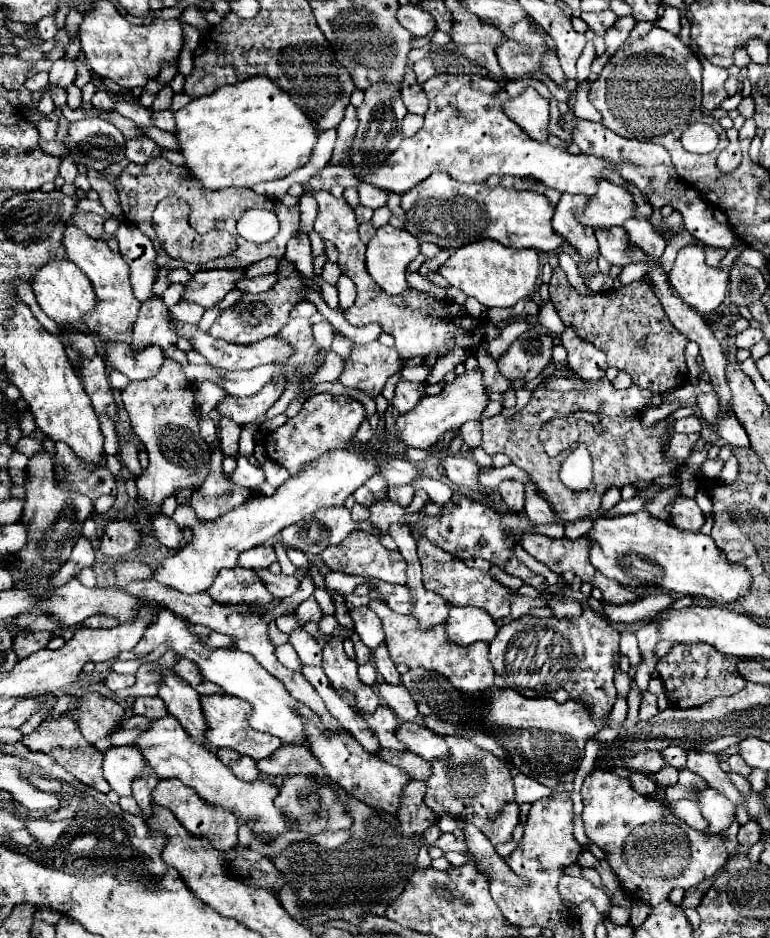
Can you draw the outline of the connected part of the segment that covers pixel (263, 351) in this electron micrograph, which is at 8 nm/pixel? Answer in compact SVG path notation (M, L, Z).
M174 321L174 329L178 331L180 337L188 337L194 345L194 349L198 353L202 353L210 365L218 367L218 369L226 369L226 371L238 371L238 369L254 369L258 365L264 363L274 363L280 361L284 363L290 355L292 355L292 347L288 347L288 343L284 343L284 337L280 335L272 335L268 339L262 339L260 343L250 343L250 345L232 345L228 341L222 339L214 339L208 333L200 331L198 325L190 325L190 323L182 323L182 321Z

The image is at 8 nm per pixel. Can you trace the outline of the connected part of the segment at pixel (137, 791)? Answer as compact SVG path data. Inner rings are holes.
M152 775L152 777L146 777L146 779L136 779L134 781L134 791L132 791L132 797L138 801L140 809L142 809L142 815L148 815L150 811L150 803L152 803L152 791L156 787L158 779Z

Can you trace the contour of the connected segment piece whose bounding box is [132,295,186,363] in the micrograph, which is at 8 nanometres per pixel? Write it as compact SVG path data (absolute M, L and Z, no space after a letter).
M154 295L152 299L144 301L134 323L132 347L142 349L148 345L158 345L170 359L186 363L186 353L176 347L178 335L172 331L172 323L168 323L168 319L172 319L172 313L162 297Z

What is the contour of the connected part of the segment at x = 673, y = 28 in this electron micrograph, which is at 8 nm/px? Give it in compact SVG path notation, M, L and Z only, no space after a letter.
M668 7L665 9L664 14L659 19L654 21L654 25L670 31L675 35L680 34L680 11L674 7Z

